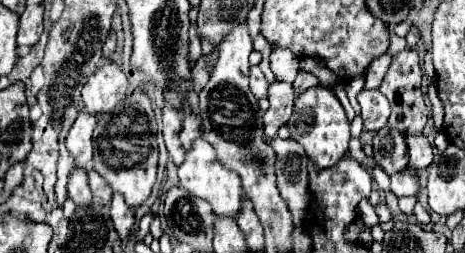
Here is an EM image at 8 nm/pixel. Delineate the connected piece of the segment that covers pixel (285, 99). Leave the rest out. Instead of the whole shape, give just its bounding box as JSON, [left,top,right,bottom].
[264,81,294,139]

